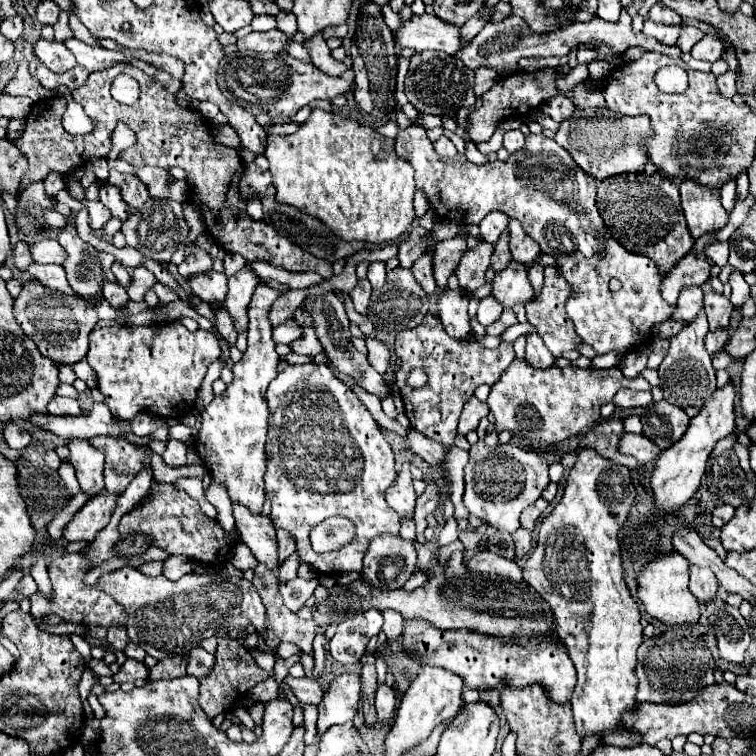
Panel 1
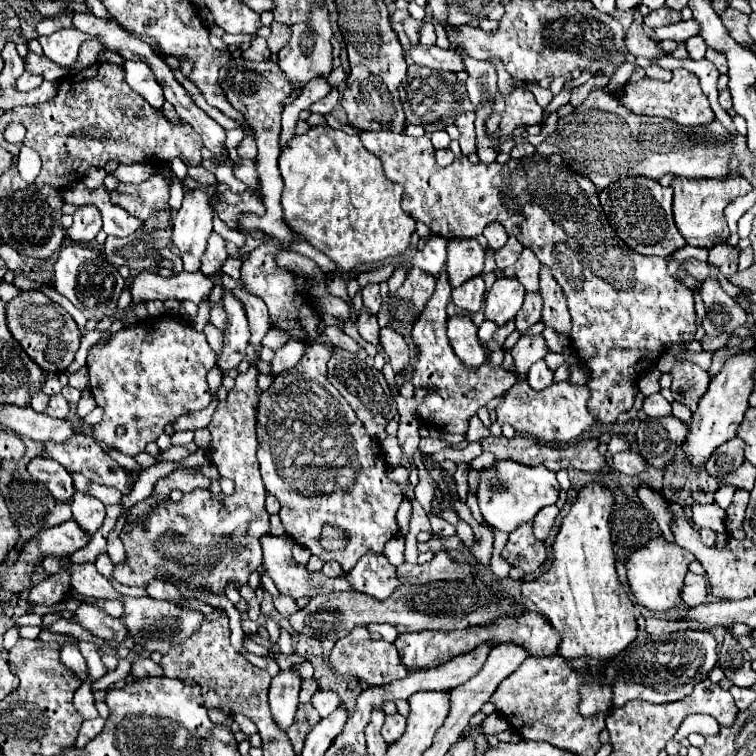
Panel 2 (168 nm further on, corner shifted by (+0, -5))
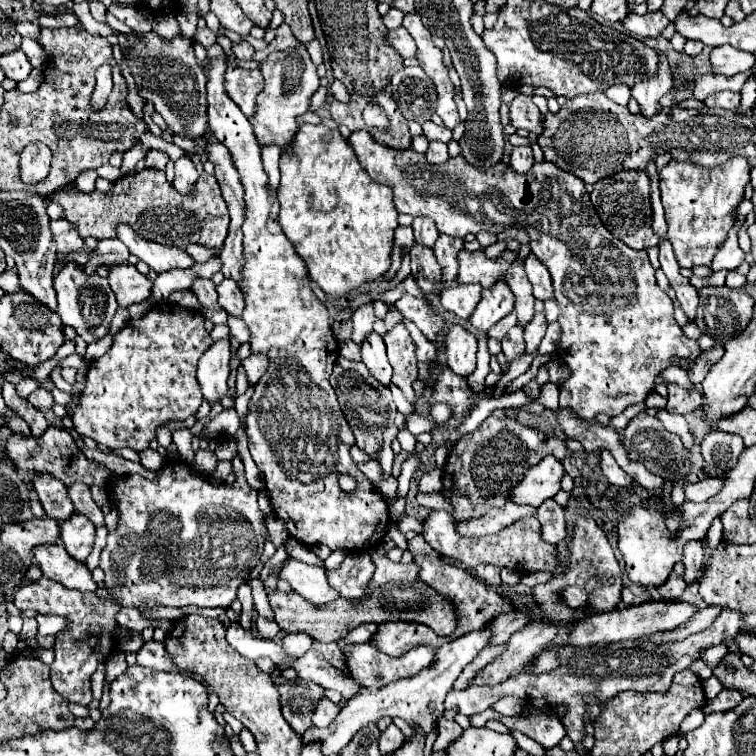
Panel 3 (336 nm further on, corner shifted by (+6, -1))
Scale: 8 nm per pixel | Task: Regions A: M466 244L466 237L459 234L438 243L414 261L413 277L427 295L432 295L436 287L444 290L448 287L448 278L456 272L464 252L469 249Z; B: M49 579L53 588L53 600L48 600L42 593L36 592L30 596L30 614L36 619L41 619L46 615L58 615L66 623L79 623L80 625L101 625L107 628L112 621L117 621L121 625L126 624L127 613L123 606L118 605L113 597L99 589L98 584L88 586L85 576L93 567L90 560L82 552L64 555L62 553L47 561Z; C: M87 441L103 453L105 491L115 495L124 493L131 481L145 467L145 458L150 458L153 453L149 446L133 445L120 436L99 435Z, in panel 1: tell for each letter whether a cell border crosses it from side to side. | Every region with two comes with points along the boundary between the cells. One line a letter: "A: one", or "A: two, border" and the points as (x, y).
A: two, border (431, 249), (432, 277), (437, 286)
B: one
C: one

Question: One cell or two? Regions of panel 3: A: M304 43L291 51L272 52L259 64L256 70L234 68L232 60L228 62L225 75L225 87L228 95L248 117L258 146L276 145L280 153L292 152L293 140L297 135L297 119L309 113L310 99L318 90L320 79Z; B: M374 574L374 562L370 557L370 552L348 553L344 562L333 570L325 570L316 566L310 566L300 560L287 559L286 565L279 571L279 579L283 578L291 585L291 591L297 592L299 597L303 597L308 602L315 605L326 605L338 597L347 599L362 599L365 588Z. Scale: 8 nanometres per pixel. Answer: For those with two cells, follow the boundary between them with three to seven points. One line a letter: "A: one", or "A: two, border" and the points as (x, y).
A: two, border (259, 68), (262, 76), (262, 88), (255, 96), (254, 110), (249, 117)
B: two, border (325, 570), (324, 573), (327, 581), (340, 596)

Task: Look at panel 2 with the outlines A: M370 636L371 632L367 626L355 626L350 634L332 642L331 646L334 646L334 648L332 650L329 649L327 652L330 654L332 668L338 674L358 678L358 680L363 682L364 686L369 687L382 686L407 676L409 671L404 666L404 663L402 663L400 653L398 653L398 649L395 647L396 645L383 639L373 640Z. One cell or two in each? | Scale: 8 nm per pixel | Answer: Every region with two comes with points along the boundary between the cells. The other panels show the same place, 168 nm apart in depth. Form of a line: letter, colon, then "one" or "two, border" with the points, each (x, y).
A: one

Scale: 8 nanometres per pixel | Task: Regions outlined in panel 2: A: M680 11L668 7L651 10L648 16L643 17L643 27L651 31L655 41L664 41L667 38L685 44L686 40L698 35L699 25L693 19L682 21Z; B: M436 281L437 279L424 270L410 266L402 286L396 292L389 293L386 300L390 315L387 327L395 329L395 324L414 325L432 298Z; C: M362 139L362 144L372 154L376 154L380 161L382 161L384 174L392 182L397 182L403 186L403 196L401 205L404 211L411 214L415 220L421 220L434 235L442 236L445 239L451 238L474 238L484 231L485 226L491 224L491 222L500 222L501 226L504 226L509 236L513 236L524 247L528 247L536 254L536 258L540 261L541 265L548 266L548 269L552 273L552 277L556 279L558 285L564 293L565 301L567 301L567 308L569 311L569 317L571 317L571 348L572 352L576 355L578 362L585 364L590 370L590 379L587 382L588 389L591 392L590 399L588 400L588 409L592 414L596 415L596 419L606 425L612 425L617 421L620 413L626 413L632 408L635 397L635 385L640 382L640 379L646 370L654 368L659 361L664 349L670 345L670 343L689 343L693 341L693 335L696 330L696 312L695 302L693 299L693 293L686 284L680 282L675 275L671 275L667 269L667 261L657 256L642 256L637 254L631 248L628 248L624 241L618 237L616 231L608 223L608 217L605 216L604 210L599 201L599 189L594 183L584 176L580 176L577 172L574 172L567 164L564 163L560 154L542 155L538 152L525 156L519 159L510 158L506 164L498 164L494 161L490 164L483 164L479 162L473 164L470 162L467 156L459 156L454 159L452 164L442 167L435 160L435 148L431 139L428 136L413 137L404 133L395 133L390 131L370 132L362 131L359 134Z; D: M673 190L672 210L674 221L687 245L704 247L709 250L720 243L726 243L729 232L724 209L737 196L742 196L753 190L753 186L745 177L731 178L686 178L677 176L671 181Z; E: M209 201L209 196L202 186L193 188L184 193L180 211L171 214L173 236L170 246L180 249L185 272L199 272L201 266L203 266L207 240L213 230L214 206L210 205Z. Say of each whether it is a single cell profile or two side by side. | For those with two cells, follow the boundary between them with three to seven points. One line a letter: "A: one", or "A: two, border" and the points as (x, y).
A: two, border (681, 21), (658, 26), (651, 31)
B: one
C: one
D: one
E: one

